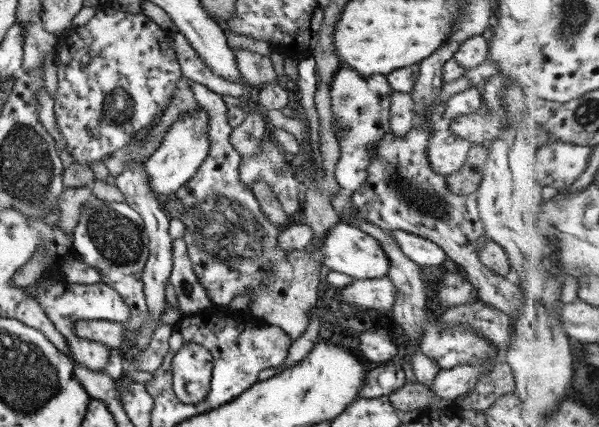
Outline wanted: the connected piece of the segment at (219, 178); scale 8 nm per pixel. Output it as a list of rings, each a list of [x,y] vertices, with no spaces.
[[[191,79],[189,90],[198,106],[209,114],[207,138],[209,138],[209,151],[207,157],[197,167],[195,174],[187,180],[181,188],[173,193],[183,205],[183,216],[179,219],[185,225],[182,239],[186,244],[187,257],[191,259],[191,267],[203,287],[212,306],[227,306],[231,297],[247,291],[251,295],[249,311],[254,317],[258,317],[269,325],[277,326],[289,337],[289,341],[296,340],[305,332],[309,325],[309,308],[317,302],[318,288],[322,283],[324,269],[321,245],[327,232],[313,244],[311,252],[307,245],[302,250],[289,250],[283,252],[277,248],[277,235],[281,233],[278,226],[271,224],[263,212],[259,210],[257,200],[253,198],[250,188],[239,182],[240,154],[229,144],[229,134],[232,128],[225,120],[227,106],[221,100],[221,95],[211,92],[206,86]]]

